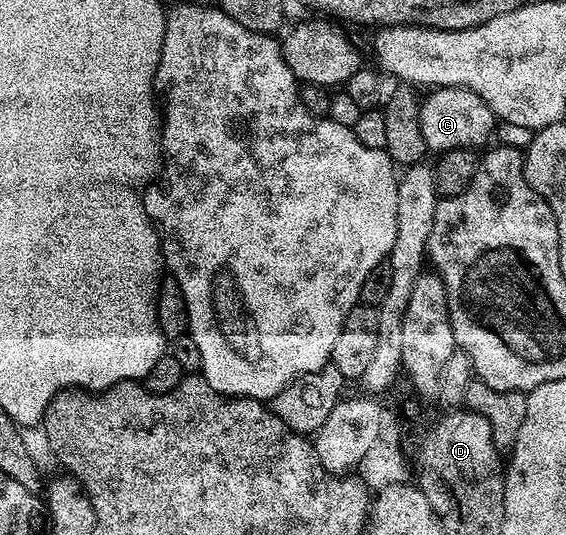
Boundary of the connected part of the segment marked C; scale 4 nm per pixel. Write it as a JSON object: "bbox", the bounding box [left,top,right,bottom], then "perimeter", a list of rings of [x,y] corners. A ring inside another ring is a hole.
{"bbox":[420,86,498,152],"perimeter":[[[442,86],[431,91],[432,94],[427,99],[426,97],[421,101],[420,104],[420,127],[422,128],[422,140],[426,140],[429,151],[432,152],[443,152],[446,150],[470,150],[473,148],[480,148],[485,145],[484,141],[492,134],[492,129],[498,126],[498,119],[495,114],[492,113],[492,109],[482,100],[482,96],[478,96],[474,92],[470,92],[464,86]]]}

